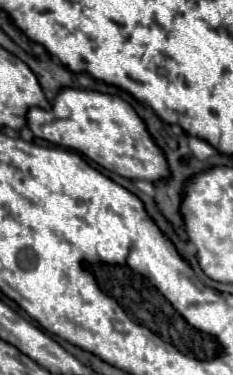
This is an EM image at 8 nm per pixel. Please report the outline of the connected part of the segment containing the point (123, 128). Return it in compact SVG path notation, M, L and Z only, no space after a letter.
M63 89L53 99L53 107L49 111L39 107L29 109L27 125L35 137L63 149L73 149L121 177L143 179L151 183L169 177L165 153L149 135L143 119L135 113L135 109L117 95Z

